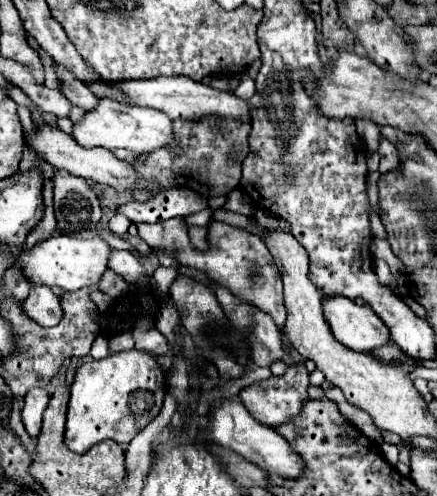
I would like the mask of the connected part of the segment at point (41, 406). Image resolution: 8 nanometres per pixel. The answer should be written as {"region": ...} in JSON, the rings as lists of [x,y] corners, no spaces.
{"region":[[[32,389],[24,397],[24,409],[22,409],[22,419],[26,425],[26,431],[30,437],[38,437],[42,429],[42,413],[48,407],[48,393],[46,389]]]}

